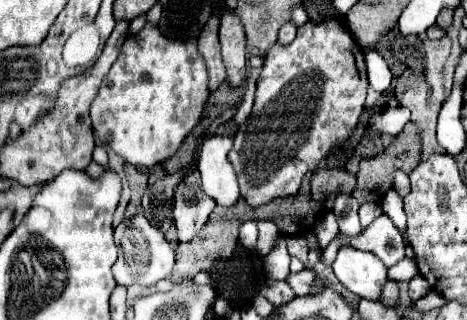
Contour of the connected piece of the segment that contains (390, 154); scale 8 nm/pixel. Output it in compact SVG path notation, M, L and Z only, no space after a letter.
M407 124L403 128L403 132L399 136L395 136L395 140L391 142L391 146L385 148L385 152L381 156L375 158L363 158L359 172L357 172L357 188L353 190L353 196L359 200L359 204L365 202L375 202L381 204L385 198L385 192L393 188L393 180L395 180L395 172L403 170L405 174L409 174L421 160L421 142L419 142L419 128L415 124Z

